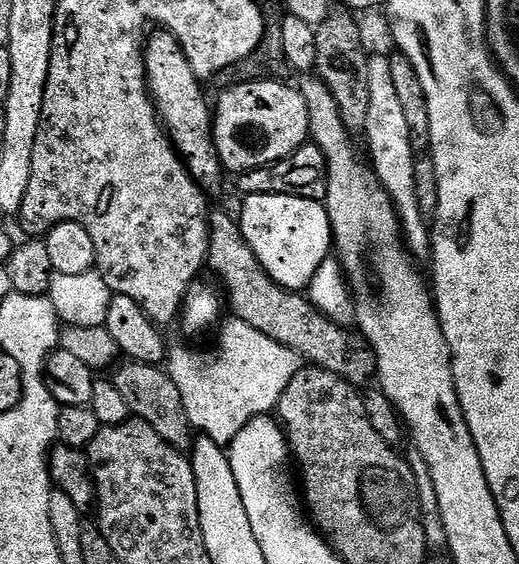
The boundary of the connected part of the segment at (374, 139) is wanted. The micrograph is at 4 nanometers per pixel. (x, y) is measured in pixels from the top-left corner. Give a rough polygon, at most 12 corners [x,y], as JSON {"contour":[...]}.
{"contour":[[369,56],[363,137],[414,261],[431,224],[417,197],[411,130],[389,56]]}

